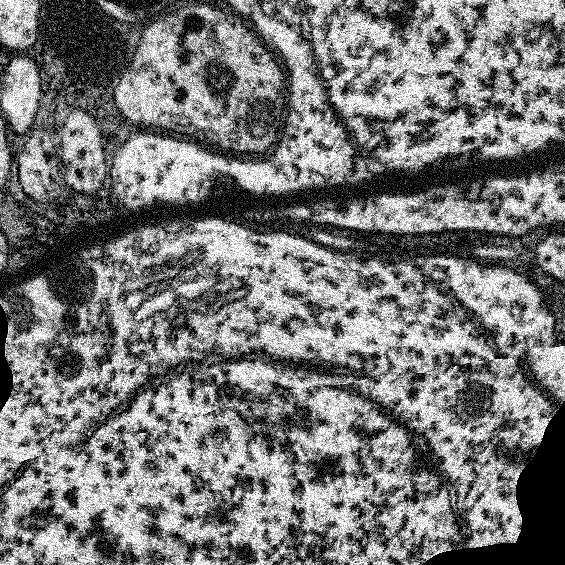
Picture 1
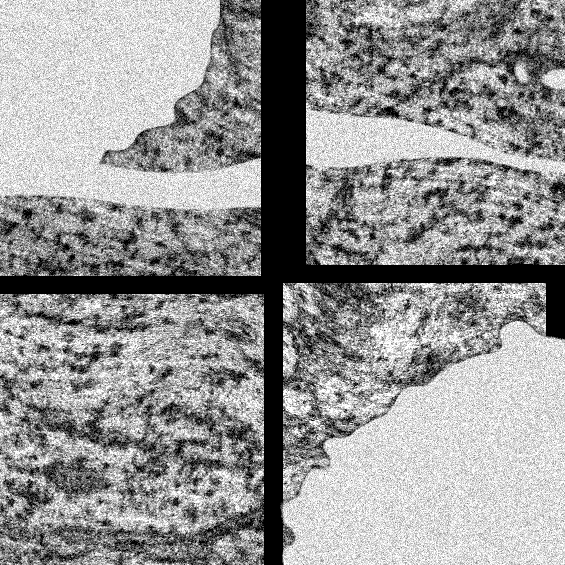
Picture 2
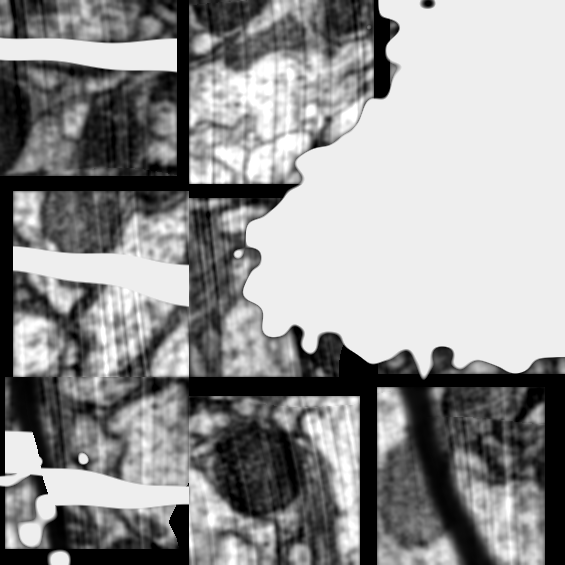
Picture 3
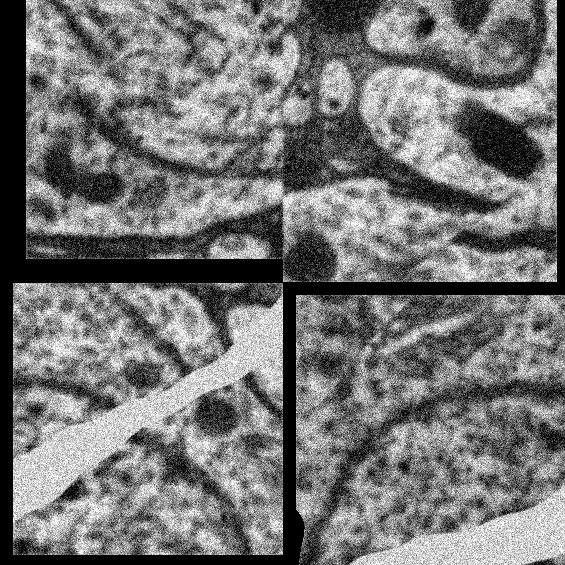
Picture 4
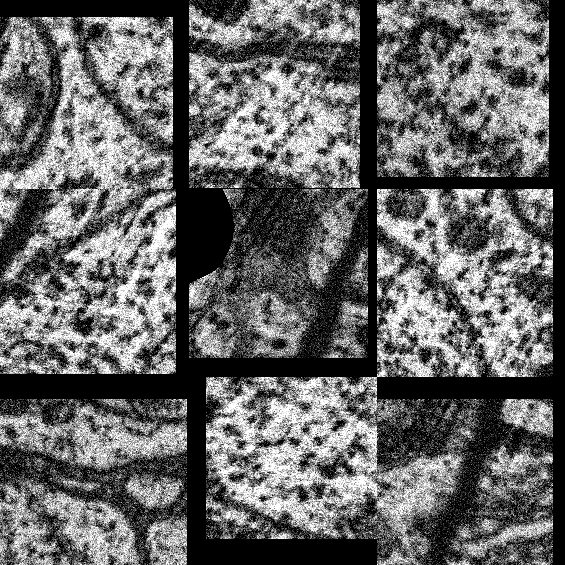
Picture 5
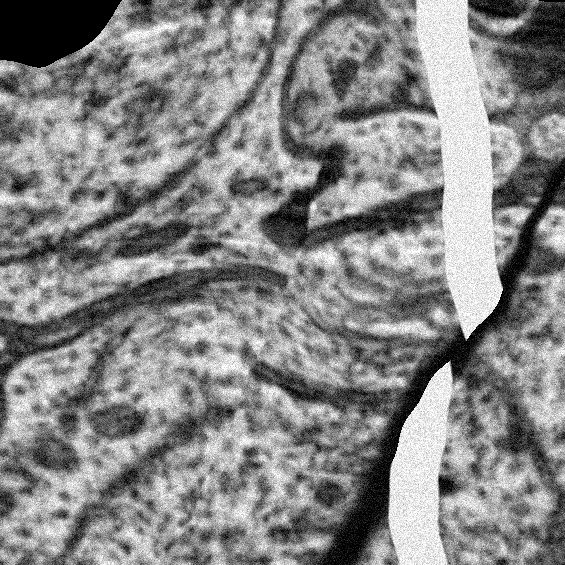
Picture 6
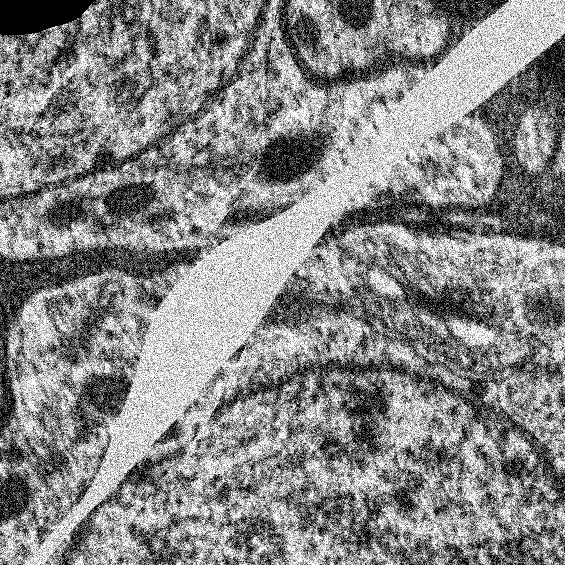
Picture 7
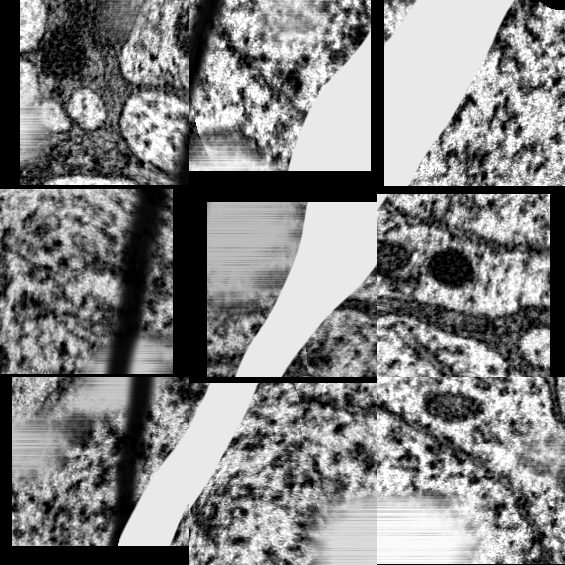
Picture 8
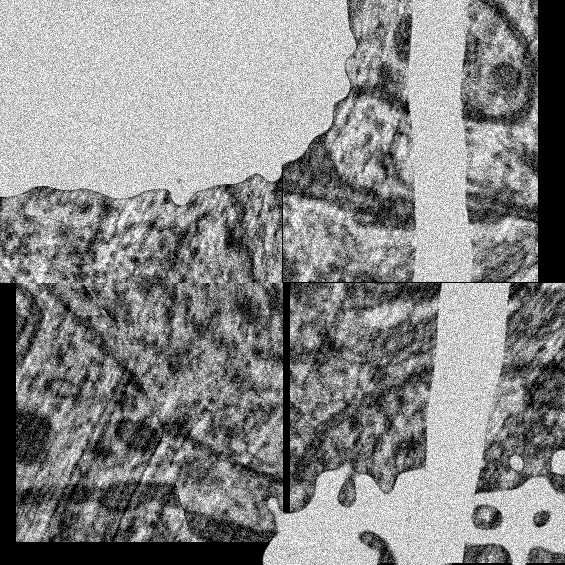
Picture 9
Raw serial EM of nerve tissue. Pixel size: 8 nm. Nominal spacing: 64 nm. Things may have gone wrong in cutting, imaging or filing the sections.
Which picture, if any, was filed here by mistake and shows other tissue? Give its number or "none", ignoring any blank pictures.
3

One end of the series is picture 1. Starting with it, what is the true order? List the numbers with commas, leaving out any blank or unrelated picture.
1, 4, 5, 6, 2, 9, 7, 8

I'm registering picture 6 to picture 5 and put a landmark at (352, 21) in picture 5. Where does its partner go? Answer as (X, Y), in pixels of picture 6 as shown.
(166, 256)

